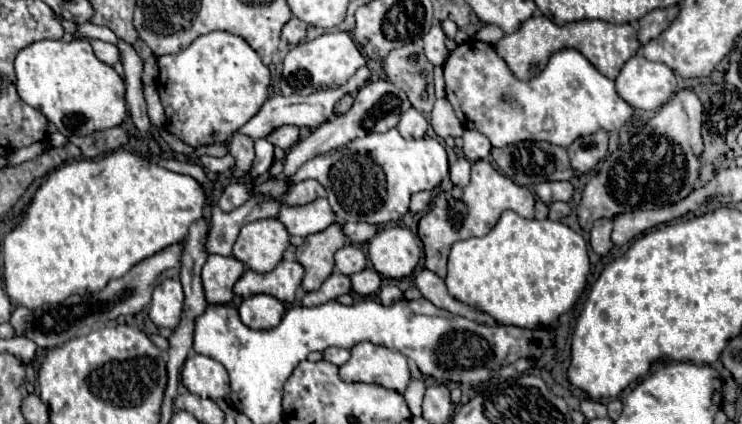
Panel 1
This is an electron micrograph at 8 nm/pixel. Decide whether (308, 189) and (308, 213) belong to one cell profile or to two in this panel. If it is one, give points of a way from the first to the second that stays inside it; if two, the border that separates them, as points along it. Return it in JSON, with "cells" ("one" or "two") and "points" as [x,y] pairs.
{"cells":"two","points":[[283,202],[291,206],[302,206],[303,204],[309,204],[309,202],[313,202],[313,200],[318,200],[319,198],[327,198]]}

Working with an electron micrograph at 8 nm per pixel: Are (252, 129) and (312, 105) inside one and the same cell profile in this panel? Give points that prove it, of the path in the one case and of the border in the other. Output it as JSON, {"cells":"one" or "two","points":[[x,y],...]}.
{"cells":"one","points":[[284,116]]}

